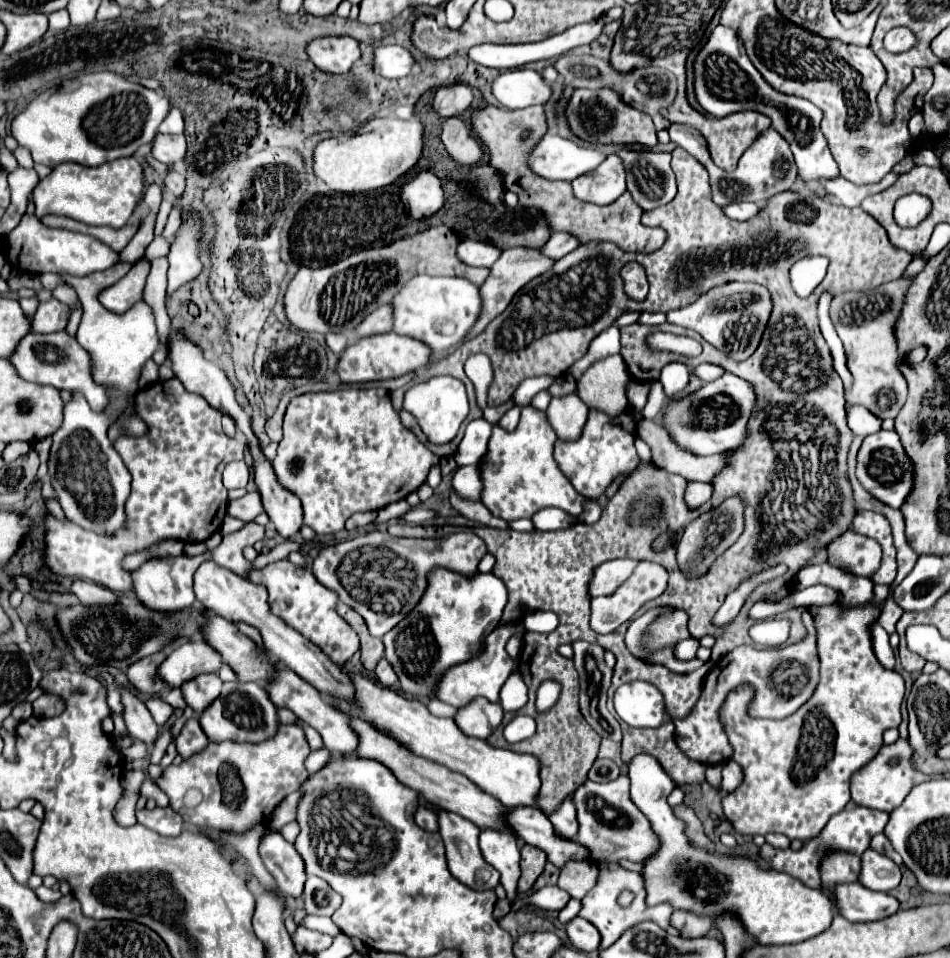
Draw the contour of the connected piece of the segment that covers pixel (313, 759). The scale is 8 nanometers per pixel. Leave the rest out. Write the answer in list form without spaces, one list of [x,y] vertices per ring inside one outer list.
[[[324,747],[322,749],[316,749],[316,751],[312,751],[310,755],[308,755],[308,759],[306,759],[306,769],[310,771],[310,773],[314,773],[314,771],[318,771],[318,769],[322,769],[326,763],[328,763],[328,759],[330,759],[330,751],[326,751]]]

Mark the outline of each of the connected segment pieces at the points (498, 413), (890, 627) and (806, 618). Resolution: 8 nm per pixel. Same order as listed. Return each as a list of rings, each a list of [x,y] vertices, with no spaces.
[[[512,400],[507,401],[506,403],[498,406],[498,407],[489,407],[486,406],[483,409],[483,418],[489,421],[492,424],[496,424],[502,415],[506,413],[509,409],[511,409],[514,406],[514,403],[512,403]]]
[[[888,597],[888,601],[886,601],[886,607],[884,607],[884,611],[880,613],[880,625],[888,631],[888,633],[894,633],[896,631],[896,623],[898,623],[898,619],[902,617],[902,609],[898,609],[898,605],[894,605],[894,601]]]
[[[802,613],[802,621],[808,627],[808,637],[796,645],[788,645],[782,649],[754,649],[740,647],[722,657],[706,675],[702,695],[690,715],[686,719],[676,721],[676,743],[678,747],[694,761],[702,761],[706,765],[726,763],[730,757],[730,743],[720,725],[718,709],[726,699],[726,693],[740,683],[750,683],[756,687],[756,697],[750,703],[752,717],[768,717],[768,719],[784,719],[798,711],[816,691],[820,681],[820,659],[816,645],[816,625],[812,615]]]

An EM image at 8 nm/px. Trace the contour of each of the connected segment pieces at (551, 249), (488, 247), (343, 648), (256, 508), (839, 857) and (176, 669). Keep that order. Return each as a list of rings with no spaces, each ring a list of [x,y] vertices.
[[[556,231],[552,233],[550,241],[542,247],[544,253],[548,253],[548,257],[554,257],[554,259],[562,259],[564,255],[568,255],[570,251],[574,251],[576,247],[580,247],[580,239],[572,233],[566,233],[566,231]]]
[[[464,239],[458,245],[460,261],[466,261],[466,265],[472,265],[472,267],[492,267],[500,255],[502,255],[502,249],[480,239]]]
[[[288,559],[276,561],[266,565],[264,569],[252,569],[248,573],[248,579],[256,585],[264,585],[268,589],[268,605],[270,611],[280,617],[286,625],[296,629],[302,637],[310,639],[318,647],[322,647],[332,661],[338,665],[344,665],[358,649],[358,635],[354,629],[336,613],[338,595],[324,585],[318,583],[318,579],[312,575],[310,569],[296,567]]]
[[[246,493],[242,499],[230,501],[230,509],[228,509],[228,513],[232,517],[242,519],[242,521],[252,521],[262,511],[264,511],[264,507],[262,507],[262,501],[260,501],[258,493]]]
[[[828,853],[822,861],[822,889],[830,895],[836,885],[860,879],[860,857],[852,853]]]
[[[200,637],[196,641],[186,641],[170,651],[158,673],[170,687],[180,687],[184,681],[202,673],[216,673],[220,667],[222,655],[204,637]]]

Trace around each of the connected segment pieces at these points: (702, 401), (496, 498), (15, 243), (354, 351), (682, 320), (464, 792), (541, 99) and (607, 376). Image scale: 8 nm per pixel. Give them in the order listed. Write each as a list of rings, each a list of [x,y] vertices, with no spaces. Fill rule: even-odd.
[[[724,373],[720,379],[706,383],[698,393],[686,397],[666,413],[666,425],[662,425],[670,437],[684,449],[696,455],[712,455],[726,449],[736,449],[748,439],[748,421],[756,405],[754,385],[732,373]]]
[[[524,407],[522,417],[514,433],[506,433],[498,425],[494,425],[488,453],[480,461],[482,477],[486,481],[486,491],[482,493],[482,503],[488,507],[488,511],[500,519],[516,521],[522,517],[532,517],[544,507],[558,507],[566,513],[578,517],[584,511],[586,501],[598,503],[602,509],[608,505],[606,493],[602,493],[596,499],[588,499],[580,495],[574,485],[564,477],[564,473],[558,469],[558,463],[554,459],[554,441],[556,431],[550,429],[550,421],[546,417],[546,411]]]
[[[24,215],[20,225],[6,237],[6,257],[24,273],[70,273],[76,277],[104,271],[118,261],[118,253],[102,245],[98,239],[66,229],[50,229],[36,215]],[[26,255],[26,257],[24,257]]]
[[[398,333],[372,335],[372,337],[364,337],[358,343],[350,345],[342,353],[336,371],[344,383],[366,383],[366,381],[378,381],[378,379],[394,379],[394,377],[412,373],[420,367],[426,367],[430,355],[432,355],[432,349],[414,337],[404,337]]]
[[[728,283],[728,285],[722,285],[722,287],[710,289],[706,295],[698,297],[698,301],[694,301],[694,303],[682,307],[682,309],[676,309],[676,311],[670,311],[670,313],[642,313],[640,319],[642,319],[644,325],[660,325],[660,323],[666,321],[666,315],[668,315],[670,323],[688,327],[688,329],[700,333],[714,347],[724,350],[726,349],[724,329],[728,327],[728,323],[738,321],[738,317],[742,317],[742,315],[756,315],[758,323],[756,323],[754,333],[752,333],[752,343],[748,345],[748,353],[752,355],[756,351],[760,339],[762,339],[762,333],[766,329],[766,323],[768,323],[768,317],[770,317],[770,311],[772,311],[772,299],[770,297],[772,295],[764,285],[758,285],[758,283]],[[732,307],[736,309],[734,319],[732,319]]]
[[[352,719],[352,725],[354,725],[354,731],[358,731],[360,735],[360,747],[356,751],[356,755],[362,755],[362,757],[370,757],[370,759],[376,759],[376,761],[382,761],[388,769],[394,771],[394,775],[410,789],[418,791],[420,795],[424,795],[430,803],[436,803],[438,807],[446,809],[446,811],[452,811],[452,813],[458,813],[462,817],[466,817],[468,821],[472,821],[474,825],[478,825],[480,829],[494,829],[494,831],[500,831],[500,833],[508,833],[512,835],[514,839],[518,839],[518,835],[514,833],[514,829],[508,825],[506,821],[506,815],[508,815],[508,809],[492,795],[484,793],[478,785],[474,785],[468,777],[460,775],[460,773],[452,773],[448,771],[446,767],[438,765],[438,763],[432,763],[432,761],[426,761],[424,757],[418,757],[402,747],[398,747],[398,743],[390,737],[384,737],[382,733],[378,733],[374,727],[370,727],[366,721],[362,719]]]
[[[514,69],[502,73],[492,83],[492,91],[506,109],[546,105],[552,97],[552,85],[546,83],[542,73],[534,69]]]
[[[613,355],[594,363],[578,381],[578,393],[588,407],[618,415],[628,407],[625,387],[631,376],[624,360]]]

